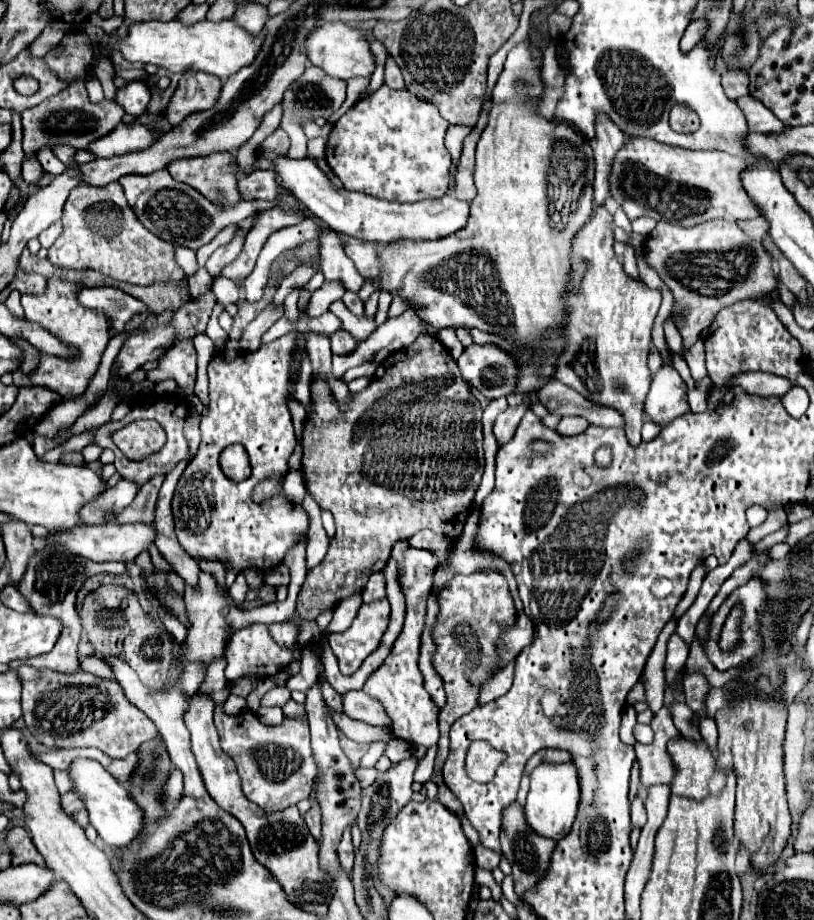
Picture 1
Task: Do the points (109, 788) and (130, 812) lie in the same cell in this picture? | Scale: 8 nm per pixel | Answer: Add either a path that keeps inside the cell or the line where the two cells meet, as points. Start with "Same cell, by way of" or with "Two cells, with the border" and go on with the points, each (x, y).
Same cell, by way of (121, 803)

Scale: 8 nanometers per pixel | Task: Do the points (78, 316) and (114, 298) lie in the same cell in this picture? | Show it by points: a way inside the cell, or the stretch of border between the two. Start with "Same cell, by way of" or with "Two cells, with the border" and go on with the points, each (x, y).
Two cells, with the border (76, 296), (77, 302), (80, 302), (81, 306), (89, 308), (89, 310), (101, 311), (108, 318), (108, 323), (110, 323)

